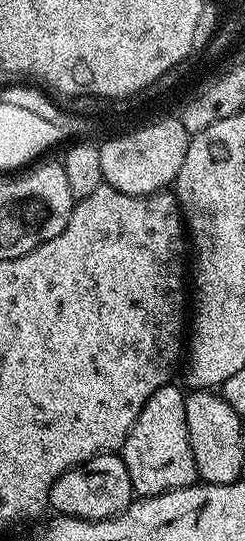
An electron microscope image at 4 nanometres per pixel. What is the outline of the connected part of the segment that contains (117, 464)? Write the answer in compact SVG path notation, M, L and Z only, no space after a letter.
M107 454L93 456L85 464L64 473L52 486L49 507L66 518L107 520L110 516L119 516L135 496L128 478L128 466L124 466L121 455Z

